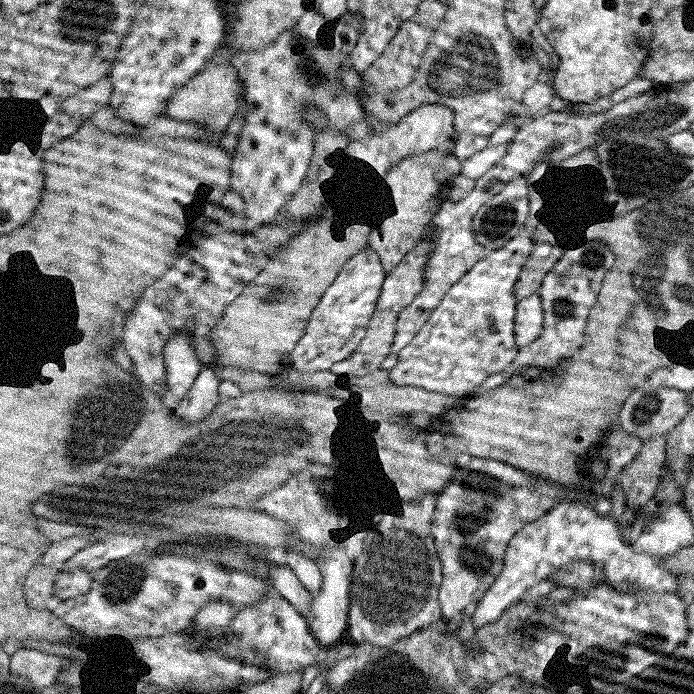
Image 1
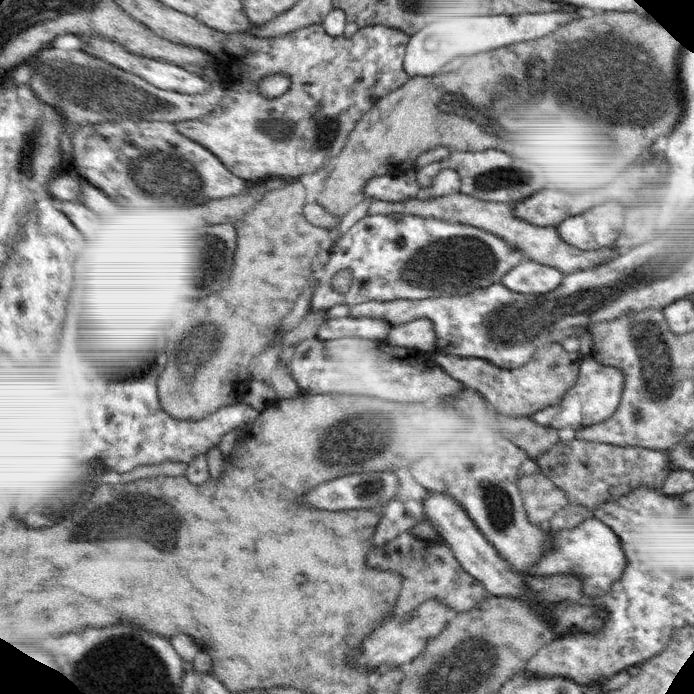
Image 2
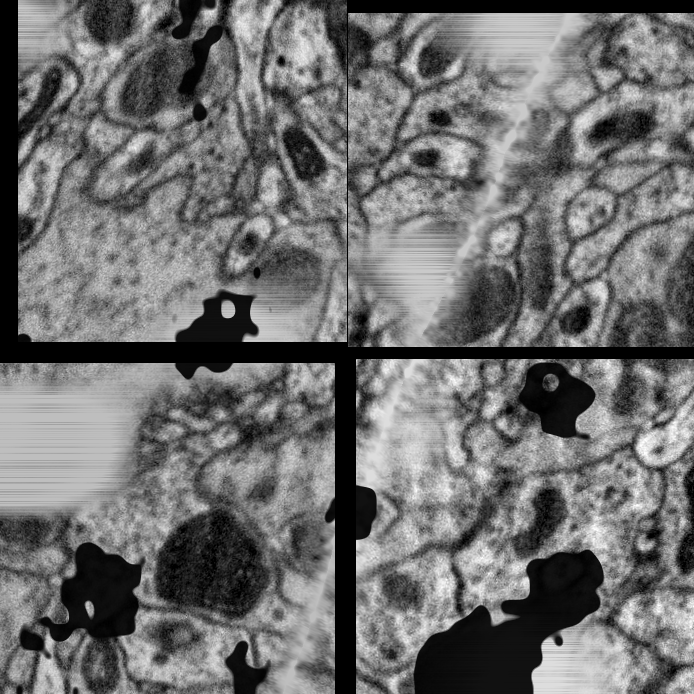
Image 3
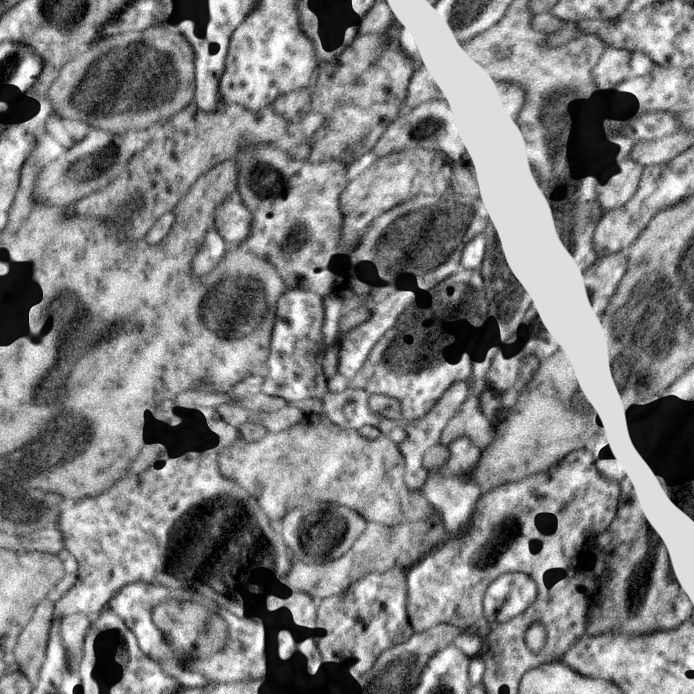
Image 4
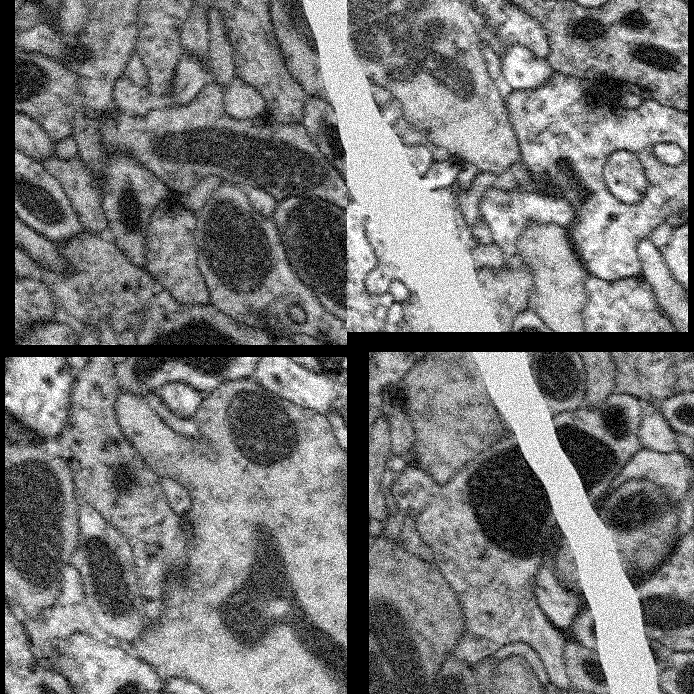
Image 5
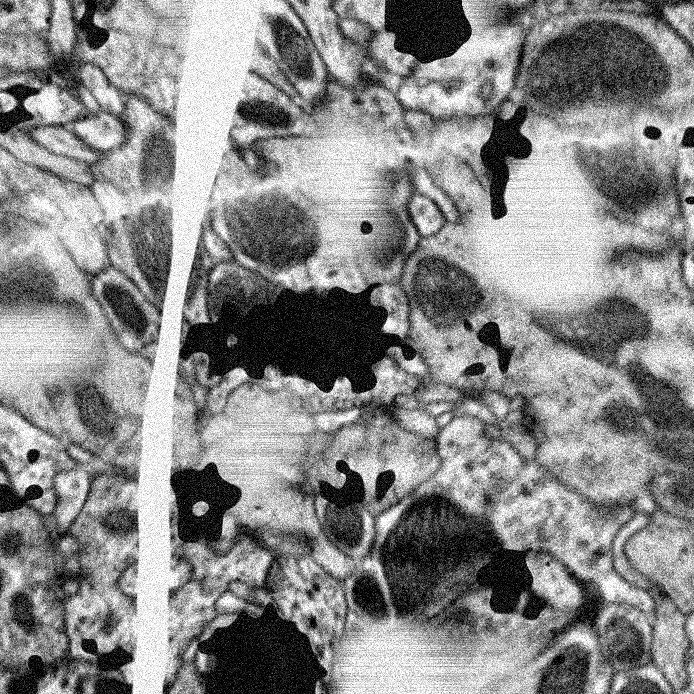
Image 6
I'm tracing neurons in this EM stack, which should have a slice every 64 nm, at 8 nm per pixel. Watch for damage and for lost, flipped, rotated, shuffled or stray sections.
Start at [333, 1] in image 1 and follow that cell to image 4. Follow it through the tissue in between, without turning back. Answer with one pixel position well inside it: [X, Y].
[265, 57]

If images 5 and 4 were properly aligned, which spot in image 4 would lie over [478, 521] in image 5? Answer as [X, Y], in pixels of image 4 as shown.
[192, 508]

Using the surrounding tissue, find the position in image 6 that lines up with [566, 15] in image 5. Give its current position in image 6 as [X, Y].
[6, 517]

